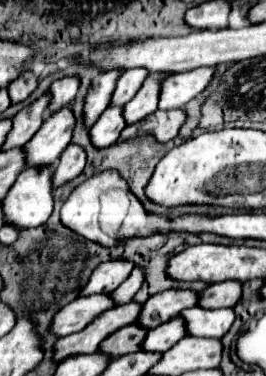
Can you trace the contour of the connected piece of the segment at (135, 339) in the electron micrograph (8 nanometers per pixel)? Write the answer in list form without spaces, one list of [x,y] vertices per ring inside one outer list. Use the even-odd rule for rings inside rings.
[[[138,322],[124,326],[122,330],[116,330],[114,334],[110,334],[110,338],[106,338],[106,342],[102,342],[102,352],[110,354],[112,358],[118,358],[122,354],[130,354],[130,352],[138,352],[142,350],[142,342],[146,338],[148,330],[142,328]]]

